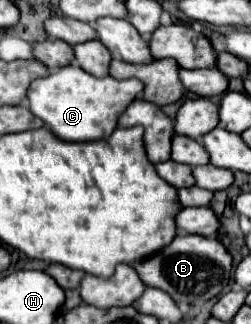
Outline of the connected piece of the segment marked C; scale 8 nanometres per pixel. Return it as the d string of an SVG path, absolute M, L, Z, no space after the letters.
M69 64L51 72L45 78L33 80L29 86L29 110L41 118L55 136L87 142L87 140L105 140L117 128L117 120L127 106L143 94L141 80L117 80L117 78L95 78L89 72L81 70L79 64Z

